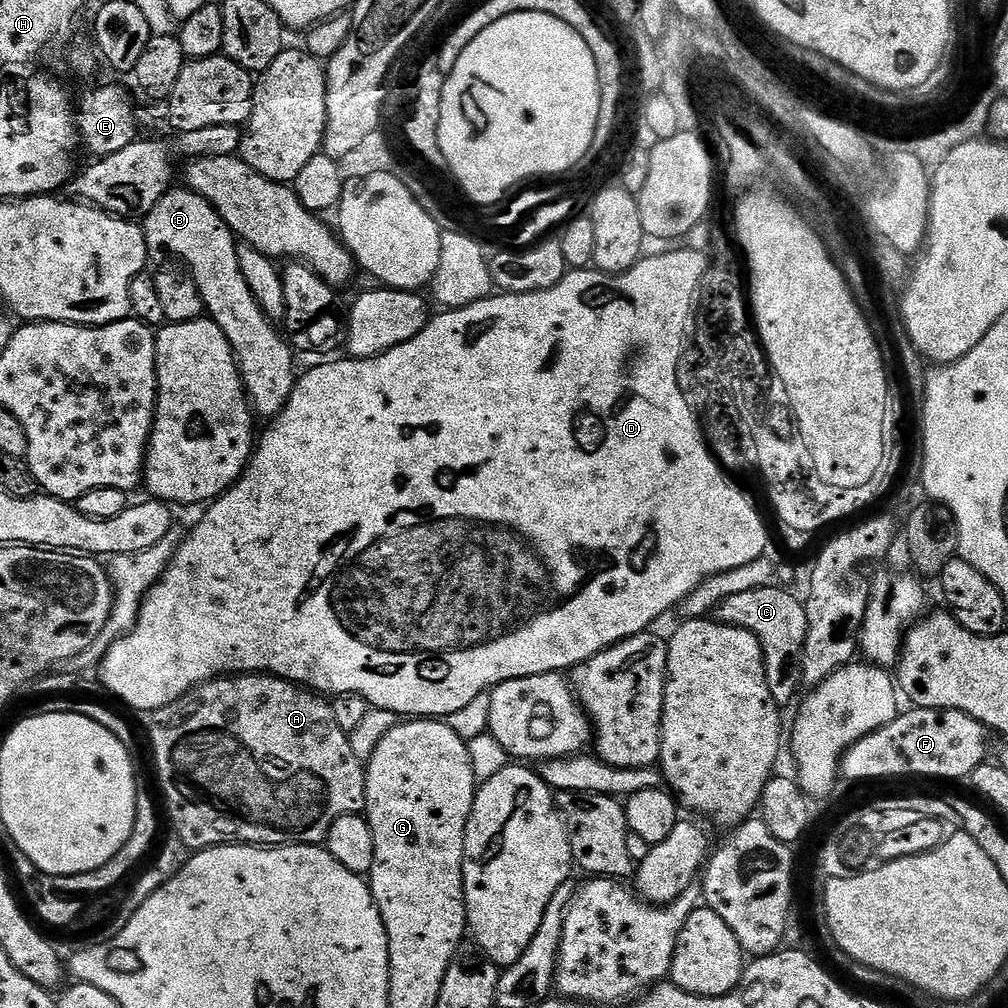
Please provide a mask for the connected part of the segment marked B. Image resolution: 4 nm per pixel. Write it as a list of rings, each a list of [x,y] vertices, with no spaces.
[[[184,186],[178,188],[169,190],[153,208],[147,209],[143,217],[144,241],[148,247],[149,257],[177,256],[178,259],[184,260],[183,267],[190,273],[204,299],[205,313],[222,330],[222,334],[226,334],[232,352],[236,355],[236,365],[244,383],[244,391],[248,393],[248,402],[253,413],[257,417],[275,418],[286,406],[292,387],[296,385],[298,379],[296,364],[292,361],[294,349],[278,330],[276,333],[272,326],[273,321],[258,306],[250,286],[246,286],[246,278],[242,278],[242,270],[238,266],[236,253],[238,241],[226,226],[224,219],[216,213],[214,206],[210,206],[210,202],[206,202],[197,192]]]

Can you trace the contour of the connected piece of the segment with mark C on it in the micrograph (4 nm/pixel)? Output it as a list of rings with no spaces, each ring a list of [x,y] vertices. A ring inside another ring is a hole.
[[[769,586],[746,590],[742,594],[730,594],[721,600],[715,609],[715,619],[722,624],[732,624],[735,628],[745,628],[758,638],[766,666],[766,682],[774,702],[787,706],[802,689],[800,667],[804,657],[804,643],[808,633],[805,601],[799,596],[791,596],[784,586]]]

